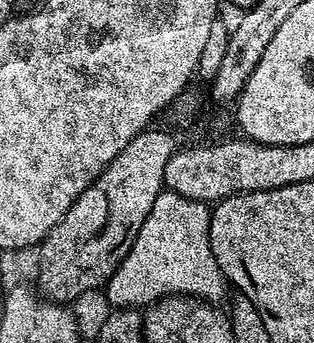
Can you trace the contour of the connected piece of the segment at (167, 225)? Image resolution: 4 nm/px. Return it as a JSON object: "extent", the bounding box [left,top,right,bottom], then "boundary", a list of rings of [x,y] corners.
{"extent":[106,190,226,309],"boundary":[[[161,190],[158,198],[154,198],[154,206],[150,206],[150,214],[146,214],[146,222],[142,222],[142,230],[138,230],[138,238],[134,238],[134,246],[130,246],[130,254],[114,270],[108,279],[106,293],[113,309],[151,306],[165,296],[194,296],[197,300],[220,302],[226,289],[226,281],[214,254],[210,250],[210,208],[205,201],[184,198],[177,192]]]}

